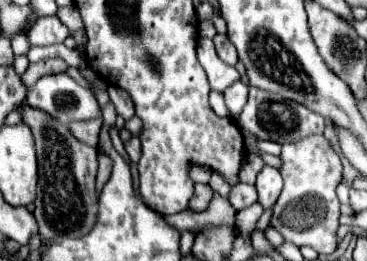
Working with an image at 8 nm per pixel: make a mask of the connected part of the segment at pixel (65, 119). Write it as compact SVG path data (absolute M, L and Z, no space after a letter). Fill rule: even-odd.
M68 73L40 77L34 87L28 89L26 103L50 113L64 125L92 119L92 115L102 115L92 91L80 87Z

